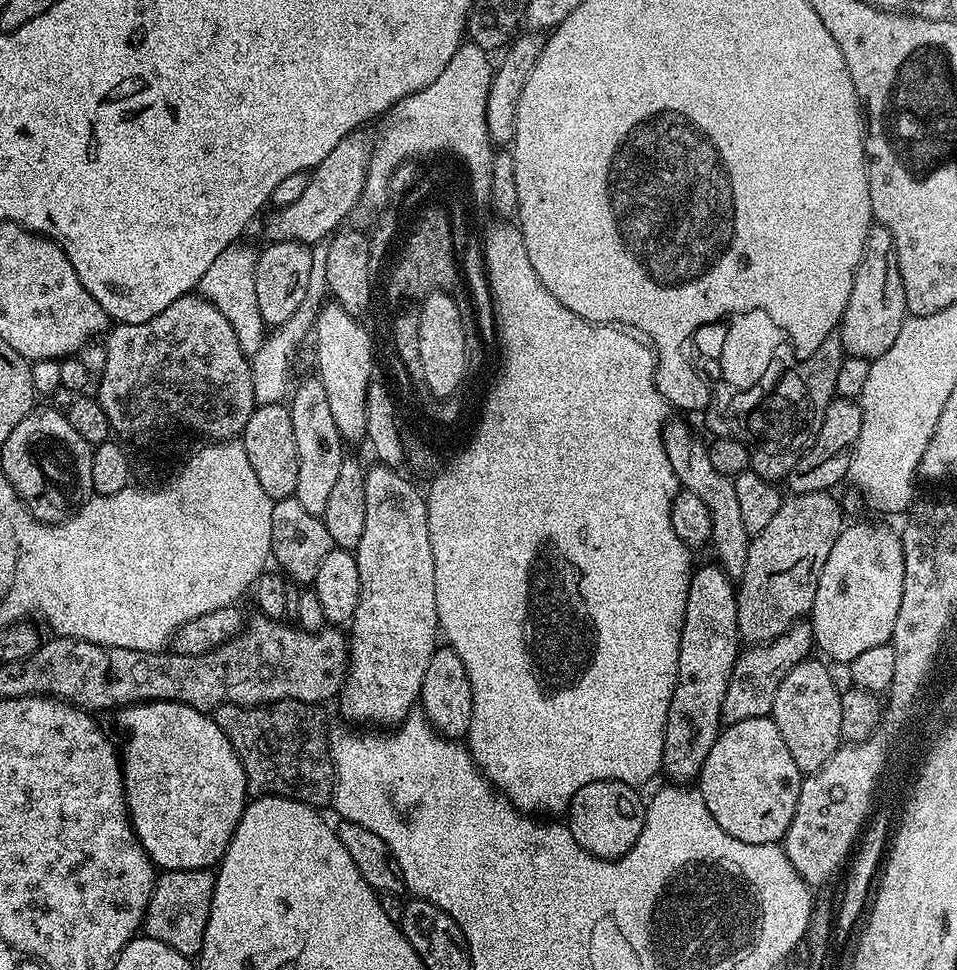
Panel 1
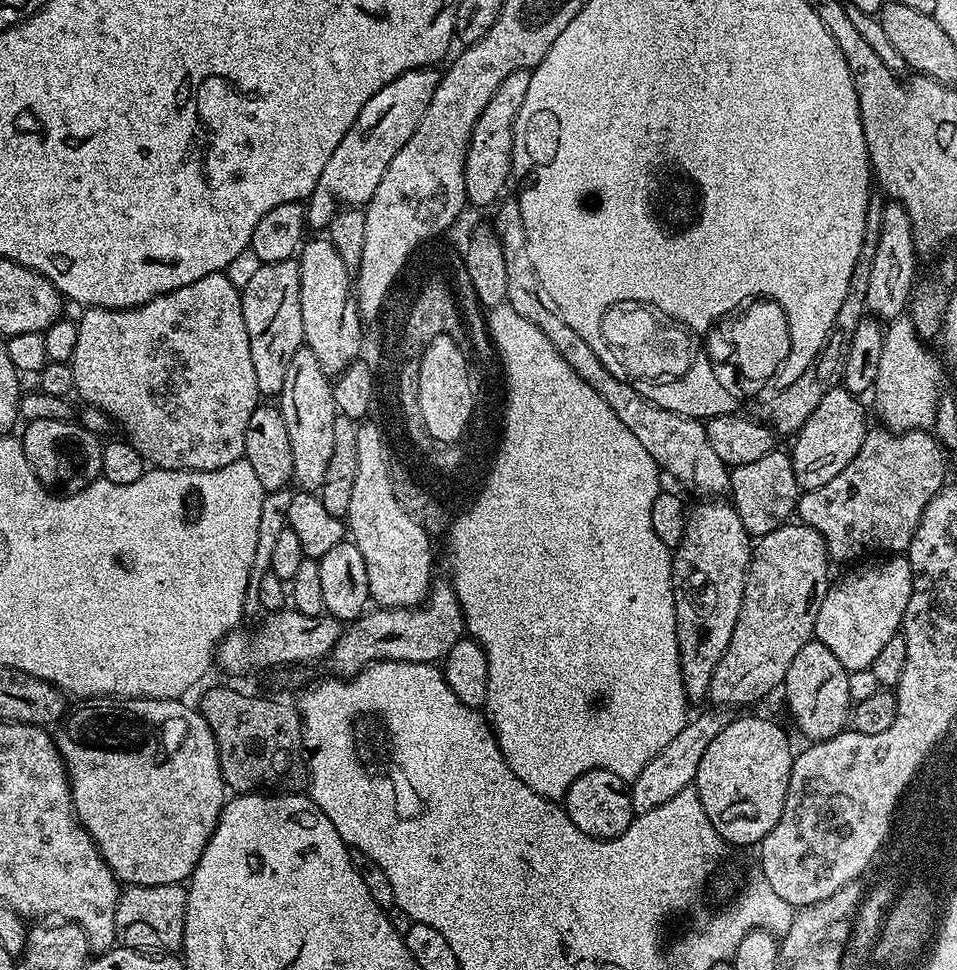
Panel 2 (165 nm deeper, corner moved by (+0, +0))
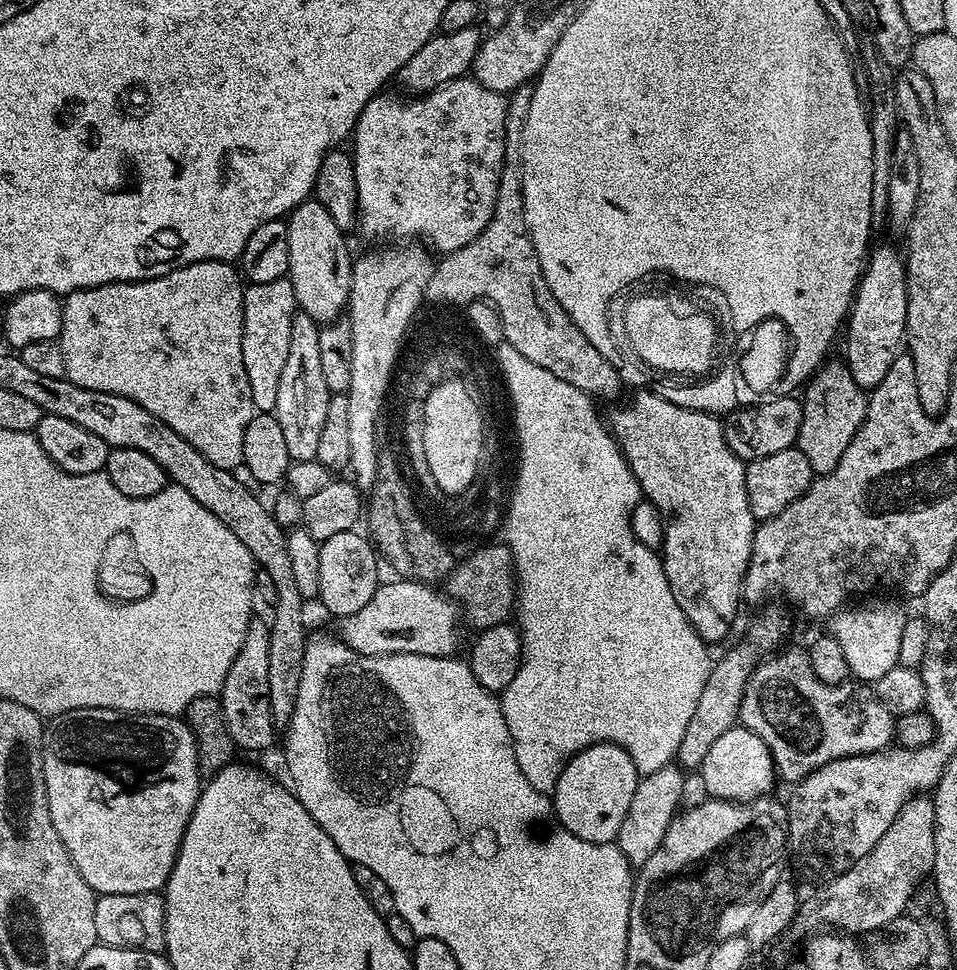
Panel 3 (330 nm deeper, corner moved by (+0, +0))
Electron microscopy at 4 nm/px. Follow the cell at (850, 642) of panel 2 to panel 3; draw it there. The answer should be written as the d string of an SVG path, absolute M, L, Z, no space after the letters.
M867 600L845 606L830 618L830 635L842 646L849 673L860 682L874 682L899 664L898 646L906 619L903 606L896 600Z

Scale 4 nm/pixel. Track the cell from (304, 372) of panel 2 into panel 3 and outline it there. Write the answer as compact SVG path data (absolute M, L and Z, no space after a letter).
M297 311L290 326L290 354L286 354L286 366L282 369L282 379L278 382L278 402L274 415L282 426L286 450L290 450L293 462L316 458L322 425L326 423L326 406L330 393L322 374L318 350L320 330L321 325L316 324L314 318L310 318L305 312Z

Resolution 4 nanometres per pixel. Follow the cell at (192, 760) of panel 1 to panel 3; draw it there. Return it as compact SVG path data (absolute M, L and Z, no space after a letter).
M83 708L53 716L44 725L44 781L54 830L58 830L78 874L82 874L82 878L91 886L93 892L105 896L106 894L146 894L160 892L163 889L172 873L176 856L180 852L180 843L196 809L202 787L200 764L196 761L196 739L180 716L119 712L109 708Z

